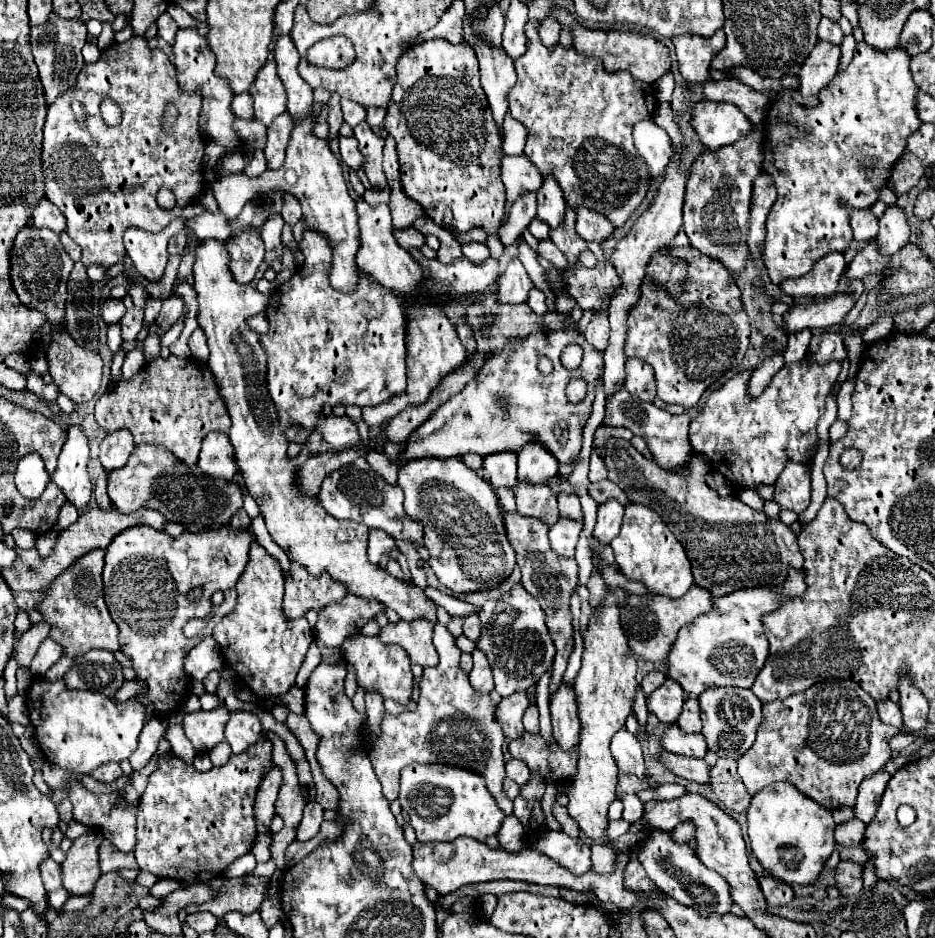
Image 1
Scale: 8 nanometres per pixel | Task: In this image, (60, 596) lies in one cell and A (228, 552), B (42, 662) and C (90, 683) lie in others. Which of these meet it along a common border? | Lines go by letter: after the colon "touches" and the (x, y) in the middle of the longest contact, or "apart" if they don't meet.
A: touches (106, 604)
B: touches (57, 644)
C: touches (94, 648)

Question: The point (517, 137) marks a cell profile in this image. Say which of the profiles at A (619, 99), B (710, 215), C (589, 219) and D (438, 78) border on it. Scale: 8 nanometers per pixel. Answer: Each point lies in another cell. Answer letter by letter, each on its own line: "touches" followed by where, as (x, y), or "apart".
A: touches (523, 126)
B: apart
C: apart
D: touches (502, 140)

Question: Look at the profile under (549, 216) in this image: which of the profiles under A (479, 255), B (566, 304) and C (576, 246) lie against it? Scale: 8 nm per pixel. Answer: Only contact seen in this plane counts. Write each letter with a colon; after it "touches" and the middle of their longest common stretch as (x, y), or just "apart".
A: apart
B: apart
C: touches (562, 218)

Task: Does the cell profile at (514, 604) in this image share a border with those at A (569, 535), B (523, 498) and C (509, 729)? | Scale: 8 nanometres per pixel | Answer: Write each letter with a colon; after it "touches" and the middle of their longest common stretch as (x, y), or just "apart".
A: apart
B: apart
C: touches (514, 692)

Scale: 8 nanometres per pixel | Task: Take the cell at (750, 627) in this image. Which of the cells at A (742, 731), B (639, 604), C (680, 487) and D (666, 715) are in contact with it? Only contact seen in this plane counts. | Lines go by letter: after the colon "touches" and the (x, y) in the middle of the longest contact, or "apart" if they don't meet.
A: touches (724, 687)
B: touches (688, 624)
C: touches (760, 587)
D: touches (678, 683)

